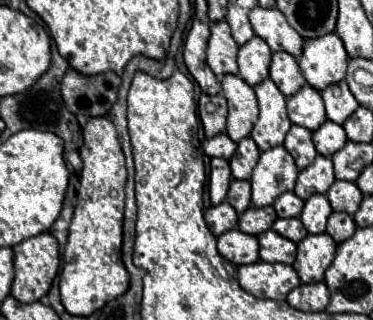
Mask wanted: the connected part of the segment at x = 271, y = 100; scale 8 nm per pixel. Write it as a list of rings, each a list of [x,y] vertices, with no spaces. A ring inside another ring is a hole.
[[[271,79],[261,81],[253,87],[259,101],[259,119],[253,125],[251,137],[261,151],[283,145],[287,131],[291,129],[291,121],[285,109],[285,95],[277,89]]]

